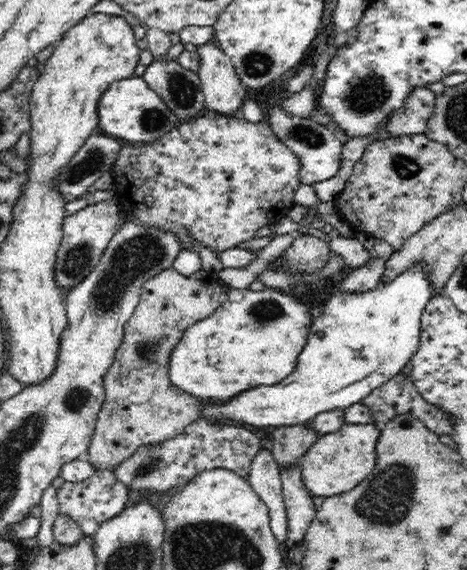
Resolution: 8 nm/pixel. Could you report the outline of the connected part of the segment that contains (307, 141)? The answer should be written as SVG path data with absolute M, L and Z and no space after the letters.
M273 106L269 110L266 122L270 130L295 156L301 161L301 170L298 173L298 180L301 185L311 186L319 182L332 179L341 168L341 148L344 140L333 134L329 129L311 117L295 117L287 112L286 106L280 108Z

